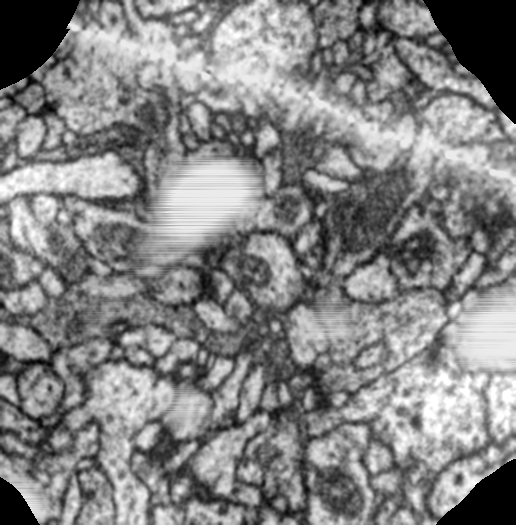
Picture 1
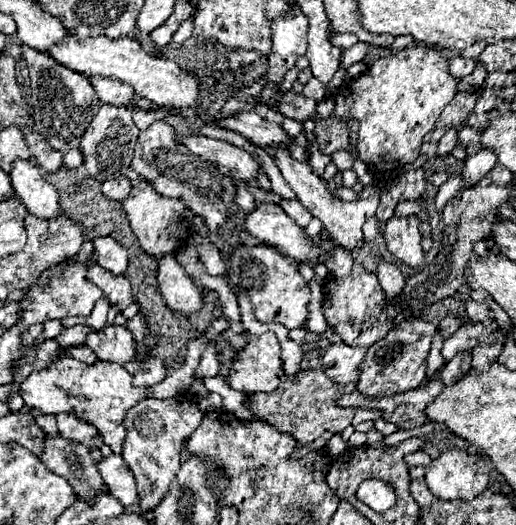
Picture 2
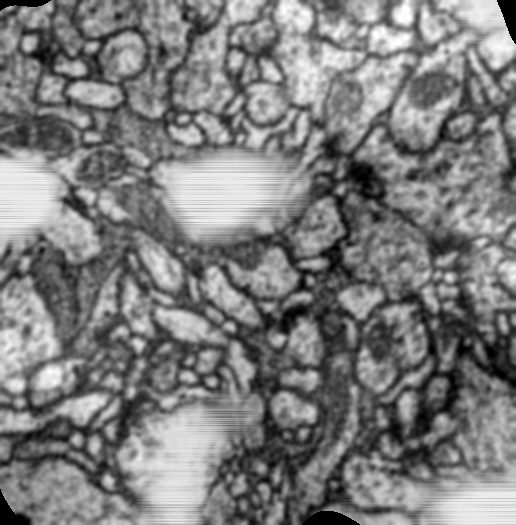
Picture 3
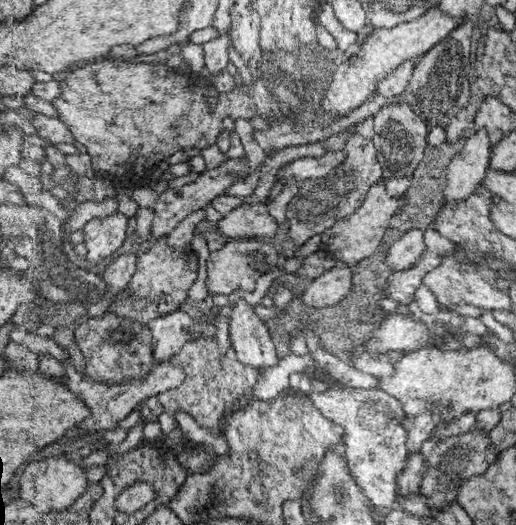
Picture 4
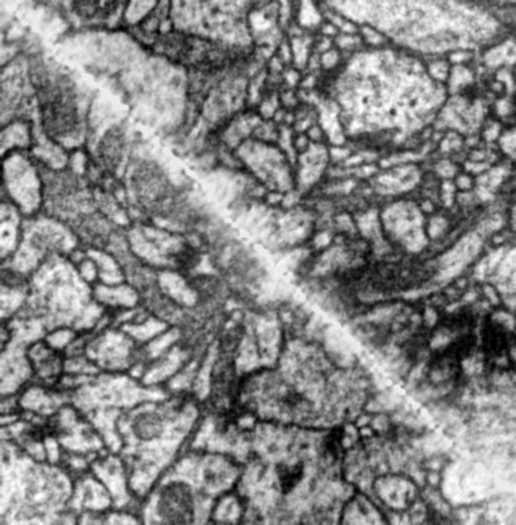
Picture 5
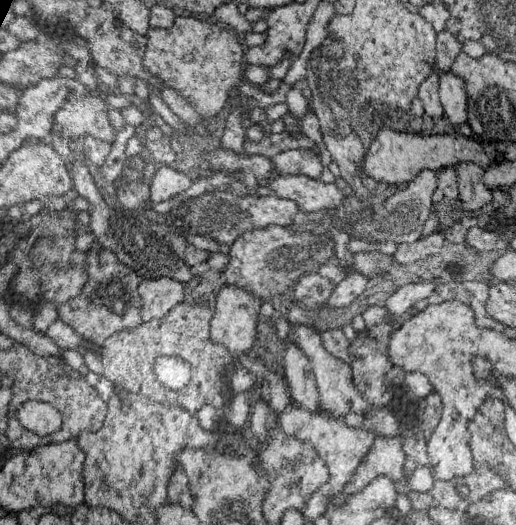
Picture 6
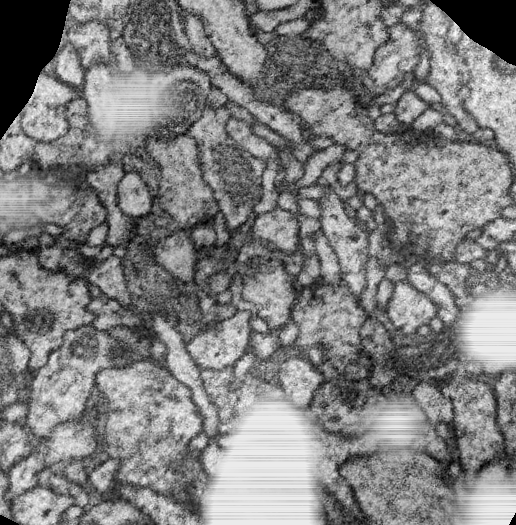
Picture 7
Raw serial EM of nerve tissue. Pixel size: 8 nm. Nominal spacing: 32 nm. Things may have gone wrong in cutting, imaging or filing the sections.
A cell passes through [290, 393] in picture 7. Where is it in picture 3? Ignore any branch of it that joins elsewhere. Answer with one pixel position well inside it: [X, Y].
[361, 299]

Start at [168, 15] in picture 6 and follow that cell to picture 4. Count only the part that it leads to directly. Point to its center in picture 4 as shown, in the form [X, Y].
[48, 91]

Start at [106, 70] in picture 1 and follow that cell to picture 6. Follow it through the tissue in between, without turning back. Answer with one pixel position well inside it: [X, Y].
[387, 48]

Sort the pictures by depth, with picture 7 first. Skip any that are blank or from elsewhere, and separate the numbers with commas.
7, 4, 2, 3, 5, 1, 6

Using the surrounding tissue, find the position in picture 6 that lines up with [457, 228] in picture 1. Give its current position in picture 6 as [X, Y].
[67, 288]

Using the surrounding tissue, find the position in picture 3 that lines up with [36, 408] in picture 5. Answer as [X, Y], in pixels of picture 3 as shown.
[298, 6]

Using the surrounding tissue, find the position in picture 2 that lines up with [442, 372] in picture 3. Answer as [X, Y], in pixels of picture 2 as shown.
[438, 388]

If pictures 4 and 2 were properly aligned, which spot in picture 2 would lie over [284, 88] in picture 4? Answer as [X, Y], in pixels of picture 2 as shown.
[238, 80]

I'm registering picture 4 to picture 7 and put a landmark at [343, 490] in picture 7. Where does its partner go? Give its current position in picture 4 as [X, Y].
[81, 429]

